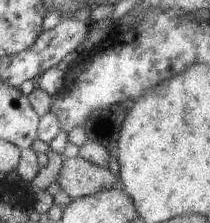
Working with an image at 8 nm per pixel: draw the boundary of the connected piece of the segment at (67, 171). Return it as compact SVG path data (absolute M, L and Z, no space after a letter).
M78 155L66 158L57 182L61 189L76 200L105 188L116 187L119 181L111 169L91 163Z

